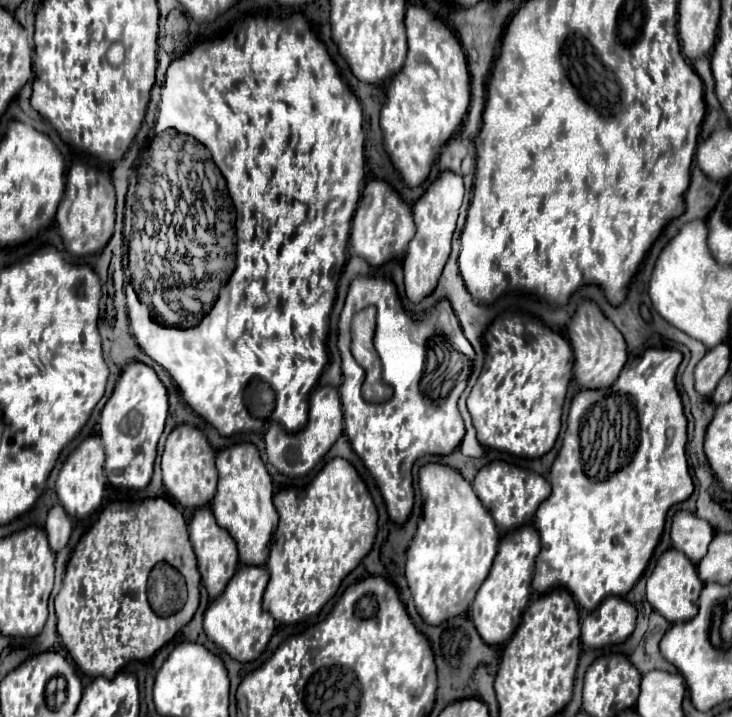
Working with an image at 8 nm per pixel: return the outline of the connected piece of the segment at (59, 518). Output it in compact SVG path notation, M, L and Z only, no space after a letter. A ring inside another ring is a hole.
M56 504L50 512L48 512L48 520L46 520L46 536L48 536L48 544L52 552L62 550L72 534L72 522L68 518L68 514L64 512L64 508L60 508L60 504Z

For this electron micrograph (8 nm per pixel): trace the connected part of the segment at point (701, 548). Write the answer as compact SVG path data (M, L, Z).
M676 512L672 520L672 548L684 552L692 564L698 564L714 538L712 526L690 512Z

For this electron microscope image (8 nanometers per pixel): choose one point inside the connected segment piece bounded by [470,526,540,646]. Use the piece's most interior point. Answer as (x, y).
(497, 610)

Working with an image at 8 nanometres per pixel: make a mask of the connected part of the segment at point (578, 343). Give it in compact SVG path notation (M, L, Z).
M584 300L572 322L566 328L566 336L570 338L570 344L574 348L574 380L578 382L580 388L586 390L602 390L602 388L610 388L622 366L626 364L626 342L624 336L620 334L620 330L608 320L604 318L604 314L600 312L600 308L596 308L596 304L592 304L590 300Z

